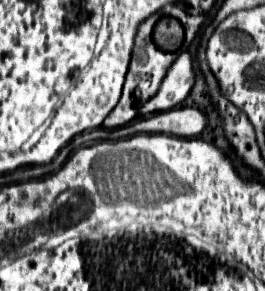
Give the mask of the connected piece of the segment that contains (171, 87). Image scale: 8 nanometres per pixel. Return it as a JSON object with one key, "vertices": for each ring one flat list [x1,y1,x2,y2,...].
{"vertices":[[182,52,180,58,170,66,158,94,138,108,140,116,172,110,174,106,178,106,188,98,188,94,194,88,194,82,196,82,196,74,192,66,192,56,188,52]]}

